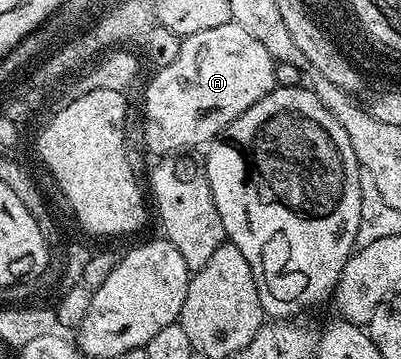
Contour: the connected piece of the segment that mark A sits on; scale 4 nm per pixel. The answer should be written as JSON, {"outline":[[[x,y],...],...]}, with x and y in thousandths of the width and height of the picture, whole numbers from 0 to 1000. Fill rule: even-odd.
{"outline":[[[594,61],[546,67],[546,78],[506,78],[506,89],[459,97],[446,156],[426,178],[399,187],[362,251],[362,407],[382,435],[431,435],[461,423],[469,407],[519,398],[564,362],[626,290],[636,290],[683,248],[686,167]]]}

